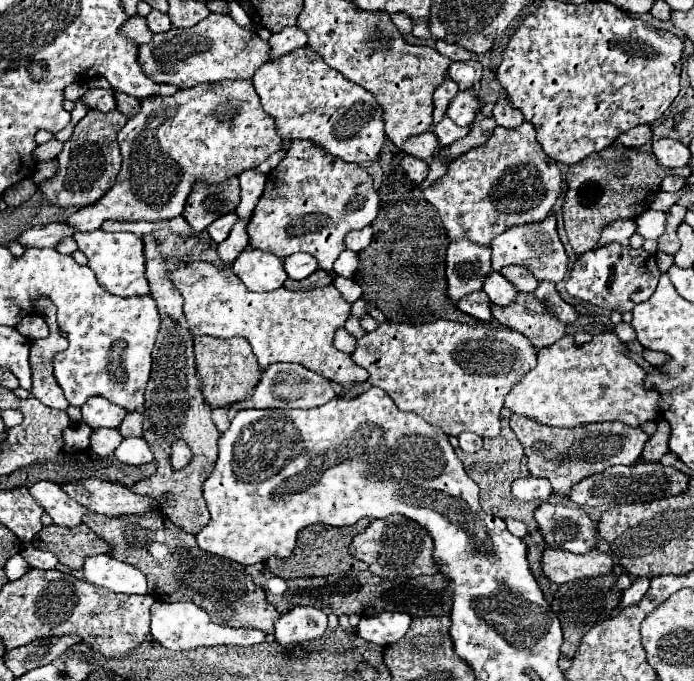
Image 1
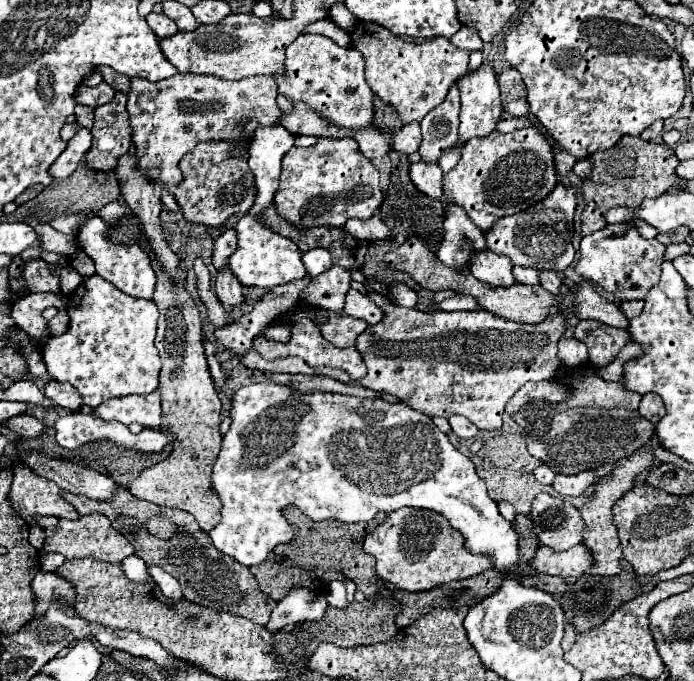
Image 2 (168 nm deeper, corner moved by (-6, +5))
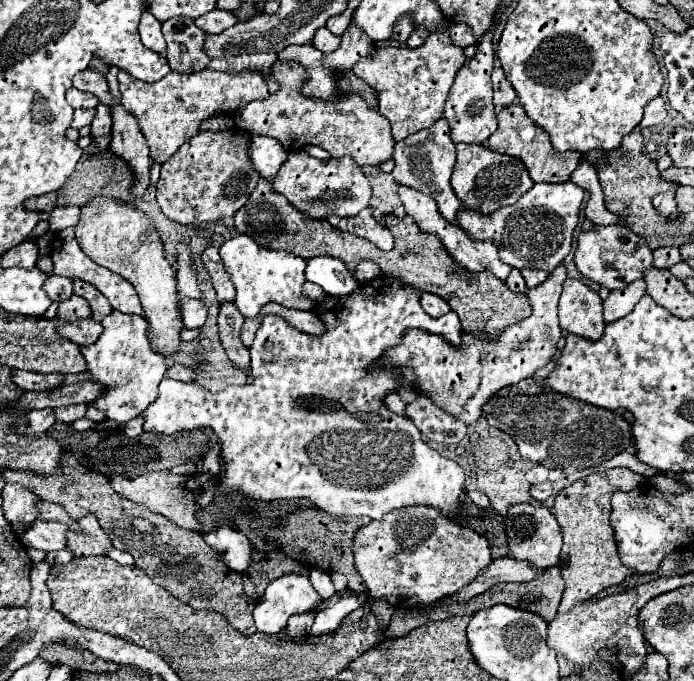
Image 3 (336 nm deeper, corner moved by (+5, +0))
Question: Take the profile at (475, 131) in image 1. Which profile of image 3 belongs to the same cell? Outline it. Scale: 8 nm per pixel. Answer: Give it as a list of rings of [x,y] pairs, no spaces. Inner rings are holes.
[[[513,103],[513,105],[507,105],[505,109],[501,109],[497,119],[499,119],[499,127],[487,141],[489,149],[517,157],[527,167],[527,171],[531,173],[529,177],[535,183],[563,183],[571,177],[571,173],[575,171],[575,167],[581,161],[581,153],[577,153],[577,151],[561,153],[561,151],[553,149],[553,145],[549,141],[549,133],[545,133],[545,129],[541,129],[537,123],[533,123],[531,117],[525,113],[525,109],[519,103]]]

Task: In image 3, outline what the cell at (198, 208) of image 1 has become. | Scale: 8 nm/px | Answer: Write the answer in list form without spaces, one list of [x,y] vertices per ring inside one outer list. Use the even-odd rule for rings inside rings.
[[[243,129],[201,131],[161,167],[157,183],[157,203],[161,211],[177,223],[205,223],[235,215],[249,199],[259,173],[249,161],[249,133]]]

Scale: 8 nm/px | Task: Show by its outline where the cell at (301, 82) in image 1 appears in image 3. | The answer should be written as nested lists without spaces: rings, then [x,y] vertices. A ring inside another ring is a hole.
[[[351,23],[347,27],[347,31],[343,33],[343,41],[337,51],[321,53],[313,45],[291,45],[281,51],[281,59],[295,59],[295,61],[303,63],[307,67],[307,75],[309,75],[309,81],[303,85],[303,93],[309,97],[321,97],[321,99],[329,101],[333,95],[337,95],[337,73],[349,71],[361,57],[365,57],[373,49],[375,49],[375,43],[371,41],[371,37],[367,37],[367,33],[363,33],[363,29],[357,29],[357,25]]]

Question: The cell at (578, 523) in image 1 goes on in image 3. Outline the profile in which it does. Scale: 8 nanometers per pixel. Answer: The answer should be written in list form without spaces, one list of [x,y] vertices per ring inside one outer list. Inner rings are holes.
[[[531,503],[511,505],[505,517],[505,533],[507,533],[509,555],[513,559],[527,561],[529,565],[533,565],[533,569],[547,569],[559,563],[563,539],[561,539],[557,519],[551,515],[547,507],[535,507]]]

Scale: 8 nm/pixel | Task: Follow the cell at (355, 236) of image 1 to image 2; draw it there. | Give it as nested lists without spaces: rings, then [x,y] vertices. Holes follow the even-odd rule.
[[[374,214],[372,218],[368,220],[358,220],[358,218],[352,218],[346,222],[344,230],[356,238],[356,240],[382,240],[384,236],[390,236],[388,234],[388,226],[382,224],[380,216]]]

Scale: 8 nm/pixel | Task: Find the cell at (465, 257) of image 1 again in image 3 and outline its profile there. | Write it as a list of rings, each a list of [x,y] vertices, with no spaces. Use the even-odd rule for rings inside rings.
[[[439,119],[431,129],[415,133],[401,143],[395,143],[393,161],[395,161],[395,169],[391,171],[391,175],[395,177],[395,181],[399,185],[417,189],[417,191],[433,197],[439,203],[441,215],[449,223],[455,223],[455,213],[461,207],[461,201],[455,197],[451,183],[449,183],[449,177],[451,177],[451,171],[455,165],[455,143],[449,137],[449,127],[447,127],[445,119]]]

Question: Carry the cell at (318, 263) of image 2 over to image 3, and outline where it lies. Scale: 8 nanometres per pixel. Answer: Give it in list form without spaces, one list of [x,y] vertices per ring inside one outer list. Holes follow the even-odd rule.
[[[313,257],[305,269],[307,281],[319,285],[327,295],[343,297],[357,289],[357,279],[351,275],[347,265],[335,257]]]

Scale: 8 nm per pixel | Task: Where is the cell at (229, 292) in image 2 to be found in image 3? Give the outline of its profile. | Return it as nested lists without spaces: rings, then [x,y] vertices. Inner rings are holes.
[[[225,303],[225,305],[221,305],[217,321],[219,321],[221,345],[227,353],[227,357],[231,359],[233,367],[249,373],[251,357],[249,357],[249,351],[245,349],[245,345],[239,339],[239,331],[241,331],[241,325],[243,325],[245,317],[237,311],[235,303]]]

